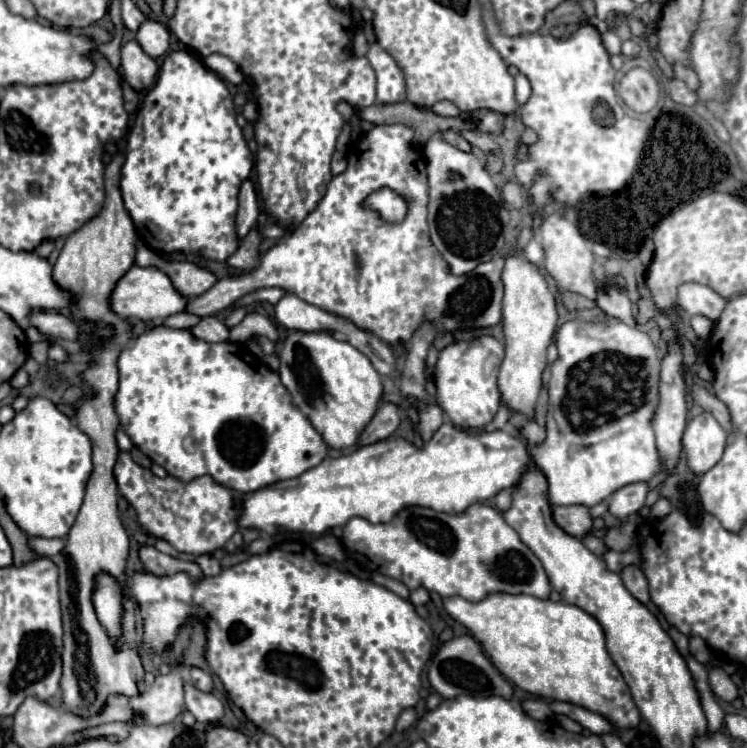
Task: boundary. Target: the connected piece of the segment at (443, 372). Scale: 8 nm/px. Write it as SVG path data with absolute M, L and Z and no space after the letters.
M483 336L471 342L455 342L447 346L437 360L435 386L437 404L447 412L455 426L481 428L493 420L501 404L501 392L497 388L497 372L501 366L503 344L491 336Z

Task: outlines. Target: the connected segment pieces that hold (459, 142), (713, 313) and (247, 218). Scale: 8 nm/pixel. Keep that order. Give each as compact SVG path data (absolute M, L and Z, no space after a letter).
M447 130L447 132L445 132L445 138L447 138L447 142L451 142L455 148L459 148L459 150L463 150L463 152L469 152L469 150L471 150L469 142L467 142L459 132L455 132L455 130Z
M683 284L679 288L679 306L689 314L689 316L705 316L711 322L715 322L723 308L725 308L727 300L723 296L719 296L715 290L711 290L709 286L701 286L701 284Z
M247 178L239 190L239 210L237 210L237 234L243 238L257 222L259 198L253 182Z

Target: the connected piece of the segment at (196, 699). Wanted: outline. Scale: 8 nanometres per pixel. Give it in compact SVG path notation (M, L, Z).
M185 682L185 706L195 716L197 722L217 722L223 716L223 704L209 692L195 690L189 682Z

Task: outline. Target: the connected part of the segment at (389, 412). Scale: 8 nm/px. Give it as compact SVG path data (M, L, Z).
M393 402L381 404L379 414L375 414L375 418L371 420L371 426L367 426L367 434L363 434L363 442L359 442L359 446L389 438L397 430L399 422L401 422L399 406Z

